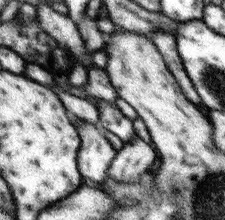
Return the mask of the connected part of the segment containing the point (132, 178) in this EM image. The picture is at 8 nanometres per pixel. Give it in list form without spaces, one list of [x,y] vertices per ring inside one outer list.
[[[135,134],[127,143],[118,148],[117,156],[113,158],[109,165],[108,176],[120,182],[120,184],[136,184],[140,174],[146,172],[158,159],[156,155],[150,143],[144,142]]]

